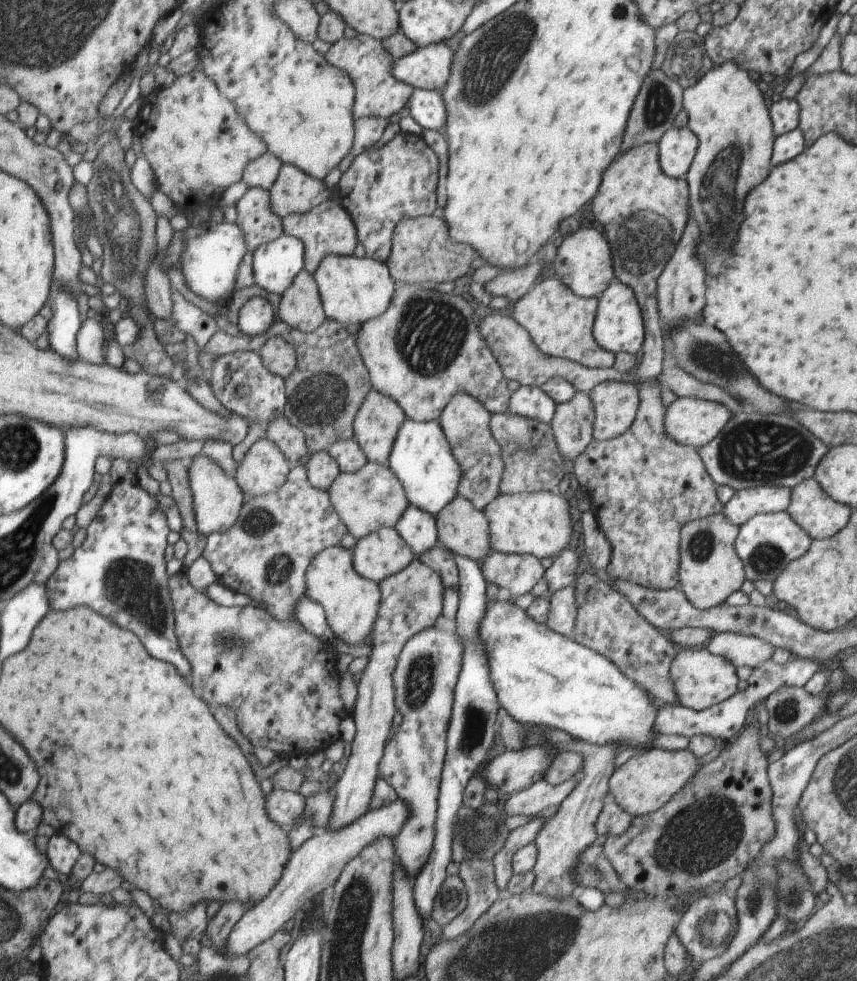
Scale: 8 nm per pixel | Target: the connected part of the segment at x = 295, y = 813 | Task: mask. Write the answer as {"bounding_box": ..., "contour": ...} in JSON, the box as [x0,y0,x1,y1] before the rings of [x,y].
{"bounding_box":[267,789,308,829],"contour":[[[273,789],[267,795],[267,810],[277,824],[290,829],[303,816],[308,805],[306,799],[299,791]]]}

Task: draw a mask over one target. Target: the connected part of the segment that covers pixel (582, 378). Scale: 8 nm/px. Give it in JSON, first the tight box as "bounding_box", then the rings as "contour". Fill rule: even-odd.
{"bounding_box":[480,314,638,393],"contour":[[[499,314],[487,315],[481,320],[480,331],[486,345],[490,346],[495,356],[495,361],[504,370],[504,377],[517,382],[521,387],[538,387],[550,378],[564,378],[568,380],[576,391],[584,393],[603,381],[631,381],[638,387],[636,374],[618,373],[612,366],[606,369],[584,367],[582,364],[569,359],[553,358],[544,355],[537,345],[531,340],[529,333],[512,319],[512,317],[500,316]]]}

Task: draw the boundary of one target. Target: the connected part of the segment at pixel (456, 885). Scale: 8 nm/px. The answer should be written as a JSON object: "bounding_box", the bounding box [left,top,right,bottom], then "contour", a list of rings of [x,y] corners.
{"bounding_box":[430,875,466,928],"contour":[[[458,875],[446,876],[435,895],[430,918],[443,928],[450,923],[466,905],[466,890]]]}

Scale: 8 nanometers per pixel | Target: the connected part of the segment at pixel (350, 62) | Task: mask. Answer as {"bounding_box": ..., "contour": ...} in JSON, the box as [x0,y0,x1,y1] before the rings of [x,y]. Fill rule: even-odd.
{"bounding_box":[326,34,412,120],"contour":[[[359,34],[352,39],[344,38],[330,47],[326,57],[331,64],[346,70],[355,82],[354,118],[381,116],[389,120],[412,96],[412,86],[392,74],[394,60],[380,40]]]}

